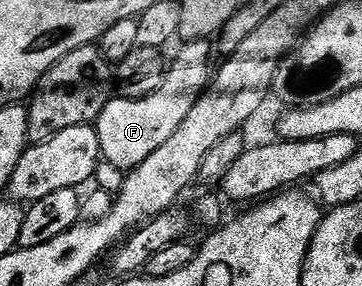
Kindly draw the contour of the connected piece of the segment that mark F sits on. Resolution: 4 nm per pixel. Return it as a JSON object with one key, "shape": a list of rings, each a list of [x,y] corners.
{"shape":[[[189,41],[184,46],[178,53],[177,60],[168,64],[165,79],[155,93],[142,99],[110,98],[109,104],[102,109],[95,121],[104,162],[118,167],[121,173],[147,161],[147,157],[151,157],[159,145],[174,135],[179,125],[183,125],[187,113],[191,113],[191,105],[199,101],[211,82],[209,58],[212,57],[214,48],[205,41]]]}

